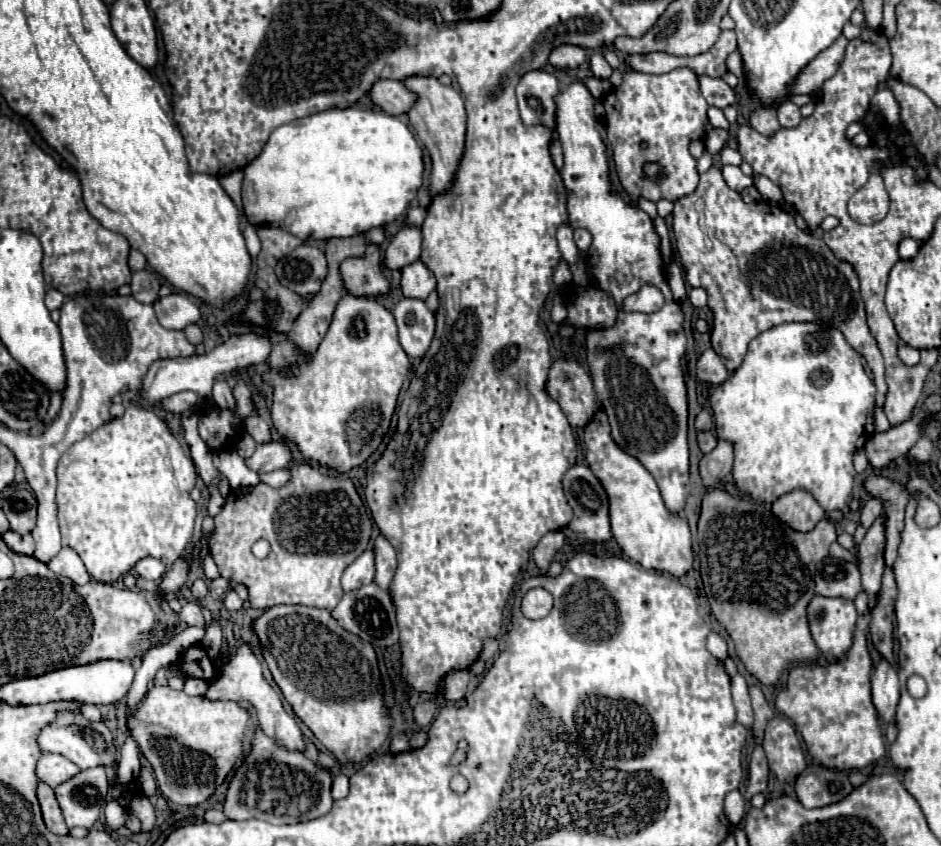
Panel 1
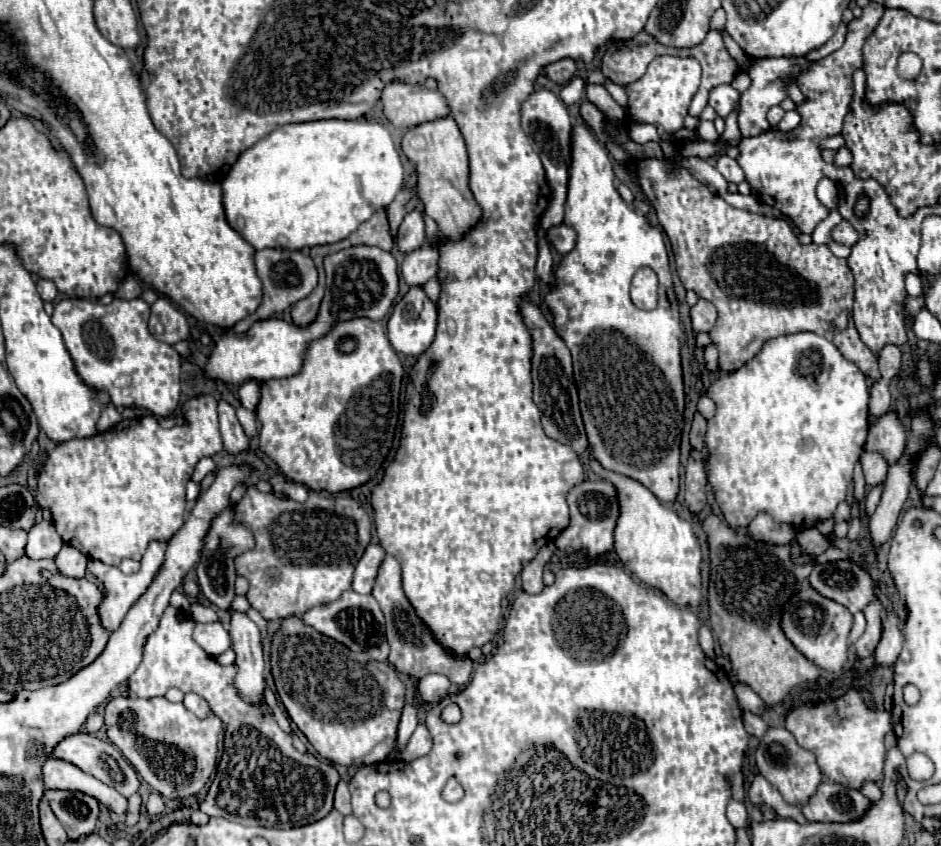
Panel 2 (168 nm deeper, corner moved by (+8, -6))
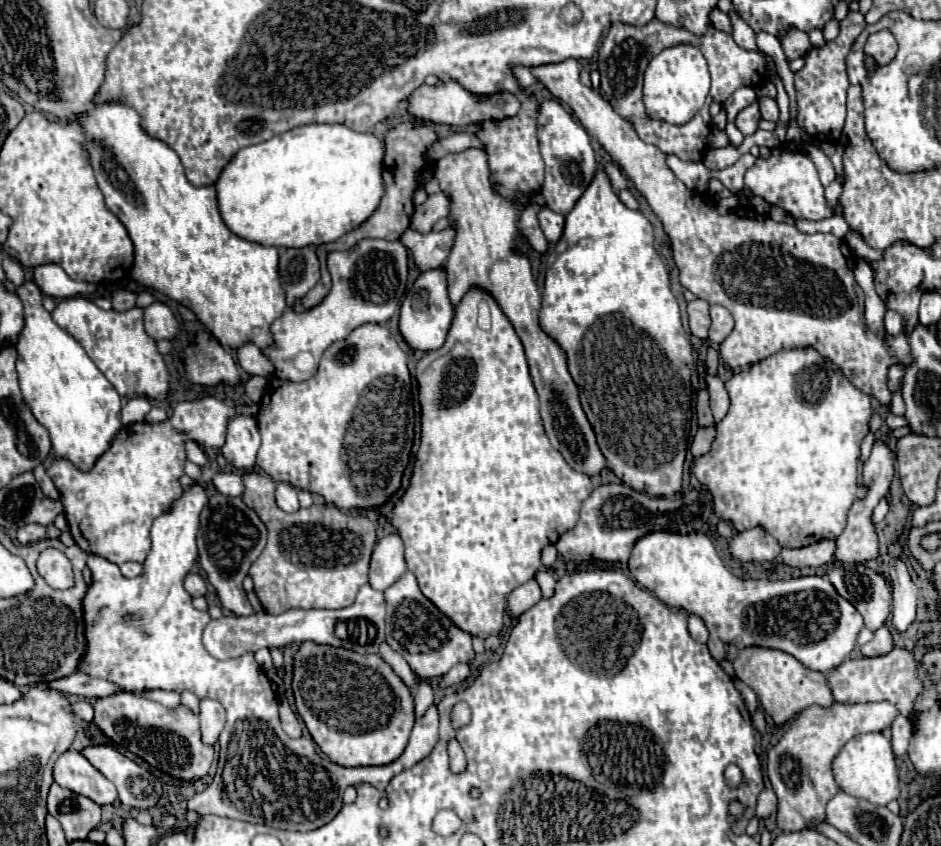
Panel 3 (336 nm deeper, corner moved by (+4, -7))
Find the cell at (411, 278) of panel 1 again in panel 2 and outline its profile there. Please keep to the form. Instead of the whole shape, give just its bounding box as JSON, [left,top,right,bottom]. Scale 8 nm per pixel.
[401,243,439,287]

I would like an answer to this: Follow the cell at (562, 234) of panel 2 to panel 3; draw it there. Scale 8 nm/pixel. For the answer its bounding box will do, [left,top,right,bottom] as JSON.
[539,208,565,242]

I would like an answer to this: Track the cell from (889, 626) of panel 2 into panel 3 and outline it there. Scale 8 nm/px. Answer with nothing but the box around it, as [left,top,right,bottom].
[891,558,917,632]

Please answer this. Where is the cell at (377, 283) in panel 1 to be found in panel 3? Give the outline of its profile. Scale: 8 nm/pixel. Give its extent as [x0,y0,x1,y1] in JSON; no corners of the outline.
[263,240,407,382]

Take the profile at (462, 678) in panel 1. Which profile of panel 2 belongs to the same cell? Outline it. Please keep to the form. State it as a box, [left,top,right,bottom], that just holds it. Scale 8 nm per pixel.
[373,555,473,685]

